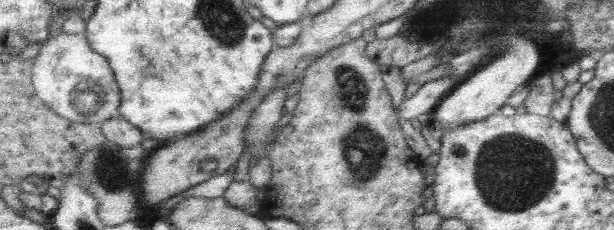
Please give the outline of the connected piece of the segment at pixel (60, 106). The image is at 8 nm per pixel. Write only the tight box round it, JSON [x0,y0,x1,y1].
[30,31,119,125]

